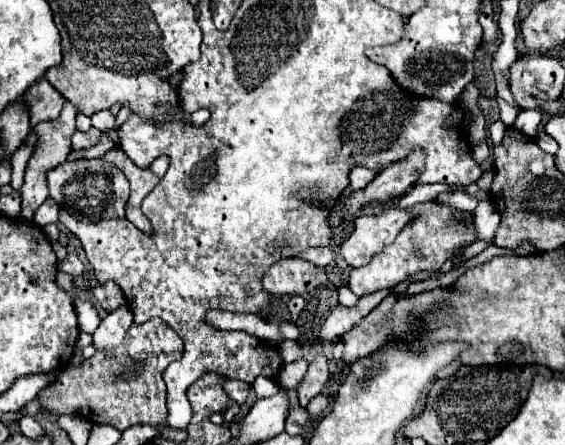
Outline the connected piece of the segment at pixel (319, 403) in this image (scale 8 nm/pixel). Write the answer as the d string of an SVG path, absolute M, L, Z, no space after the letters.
M317 394L311 402L309 402L309 406L307 406L307 412L311 414L311 416L321 416L323 414L323 410L329 406L329 398L325 396L325 394Z

